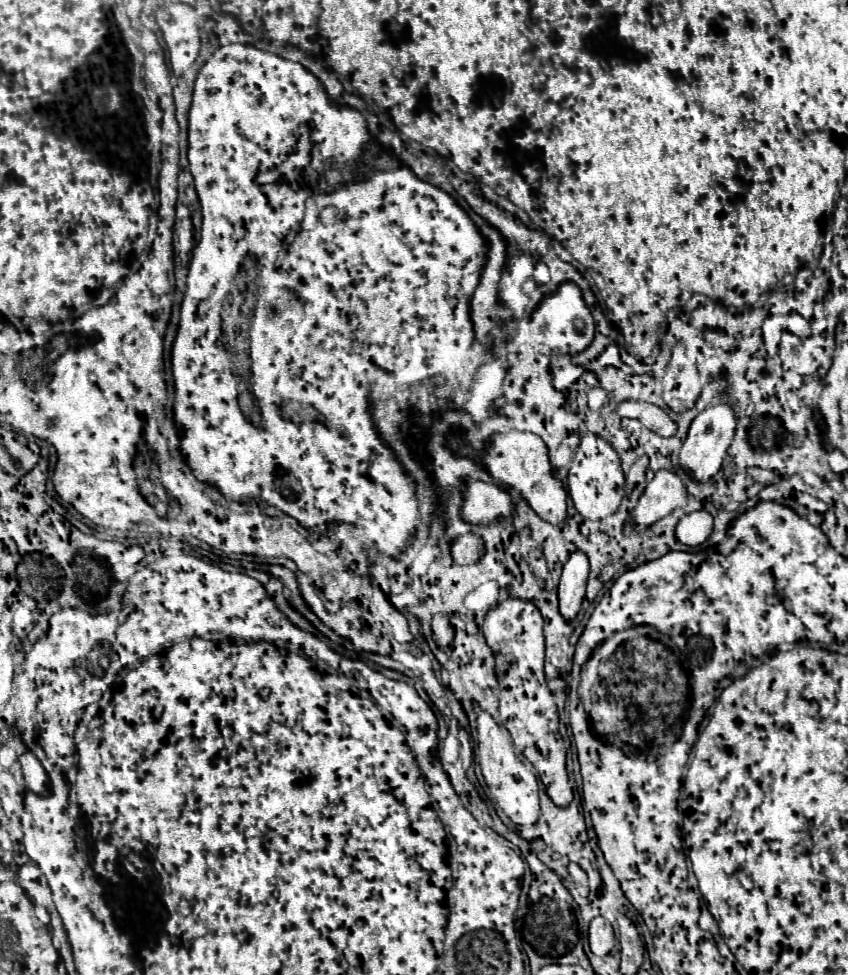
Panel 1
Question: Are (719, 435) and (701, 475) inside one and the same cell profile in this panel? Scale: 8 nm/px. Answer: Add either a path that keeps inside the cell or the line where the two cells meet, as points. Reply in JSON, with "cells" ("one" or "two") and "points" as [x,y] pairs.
{"cells":"one","points":[[712,455]]}

